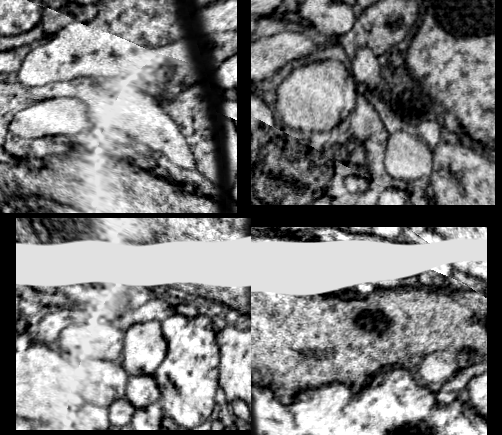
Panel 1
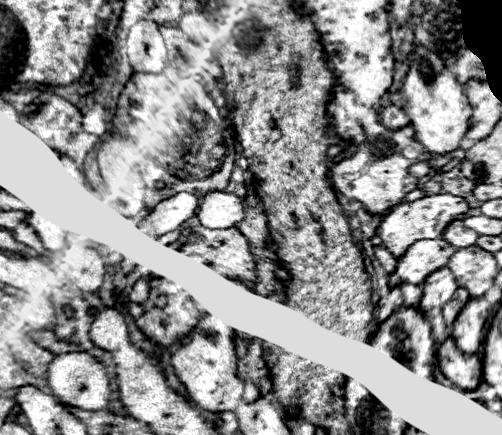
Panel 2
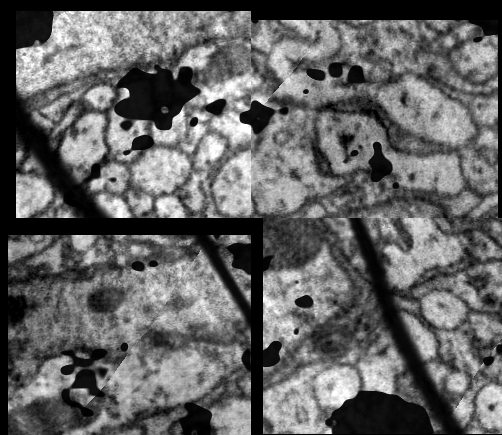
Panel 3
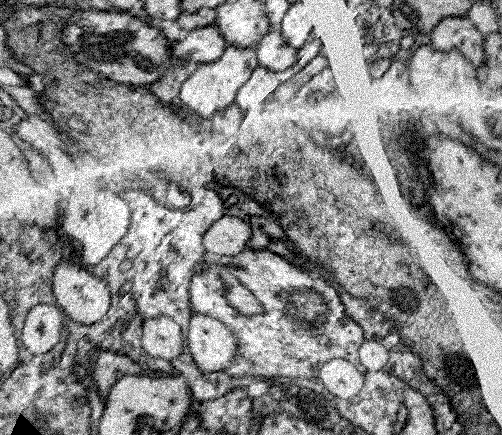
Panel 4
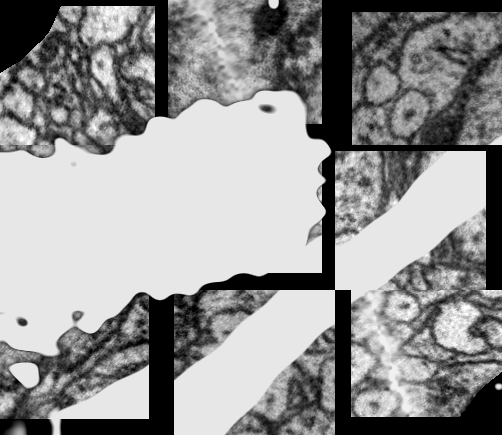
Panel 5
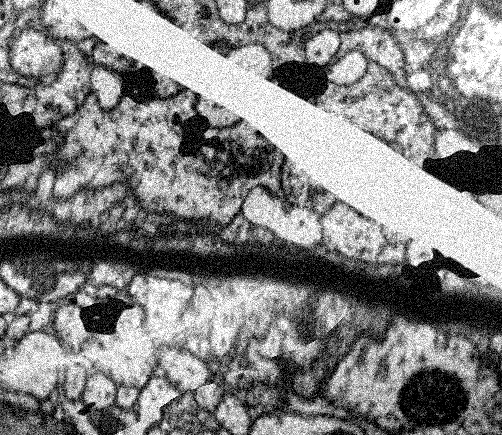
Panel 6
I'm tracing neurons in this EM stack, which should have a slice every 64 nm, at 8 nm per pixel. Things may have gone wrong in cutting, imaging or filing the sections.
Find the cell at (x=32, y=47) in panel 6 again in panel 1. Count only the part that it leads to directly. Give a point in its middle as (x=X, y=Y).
(x=12, y=14)

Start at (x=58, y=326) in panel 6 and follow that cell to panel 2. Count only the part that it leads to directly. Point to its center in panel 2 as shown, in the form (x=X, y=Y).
(x=468, y=375)

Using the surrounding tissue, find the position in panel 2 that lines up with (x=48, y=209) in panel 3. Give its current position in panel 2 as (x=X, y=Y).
(x=460, y=138)

